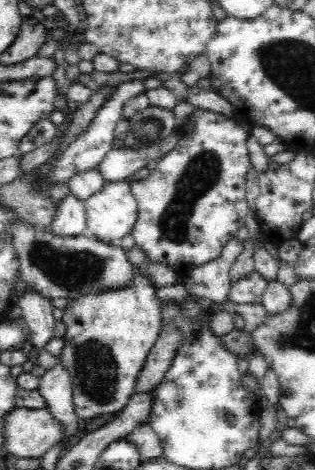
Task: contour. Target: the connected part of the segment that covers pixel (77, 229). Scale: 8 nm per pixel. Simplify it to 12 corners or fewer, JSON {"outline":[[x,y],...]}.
{"outline":[[71,191],[58,200],[53,232],[87,234],[85,204]]}

